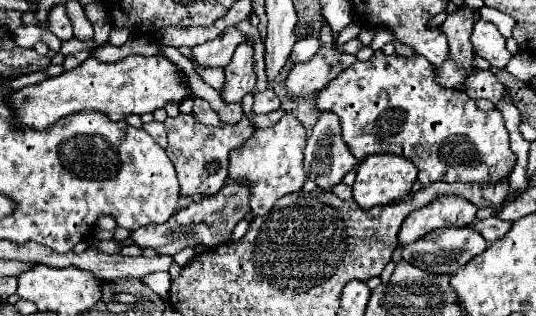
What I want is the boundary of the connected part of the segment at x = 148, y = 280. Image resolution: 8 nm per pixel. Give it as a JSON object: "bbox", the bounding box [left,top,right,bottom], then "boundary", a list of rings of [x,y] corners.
{"bbox":[140,273,170,295],"boundary":[[[150,273],[150,275],[144,275],[140,277],[140,281],[144,285],[148,285],[154,293],[158,295],[168,295],[168,289],[170,289],[170,275],[168,273]]]}

